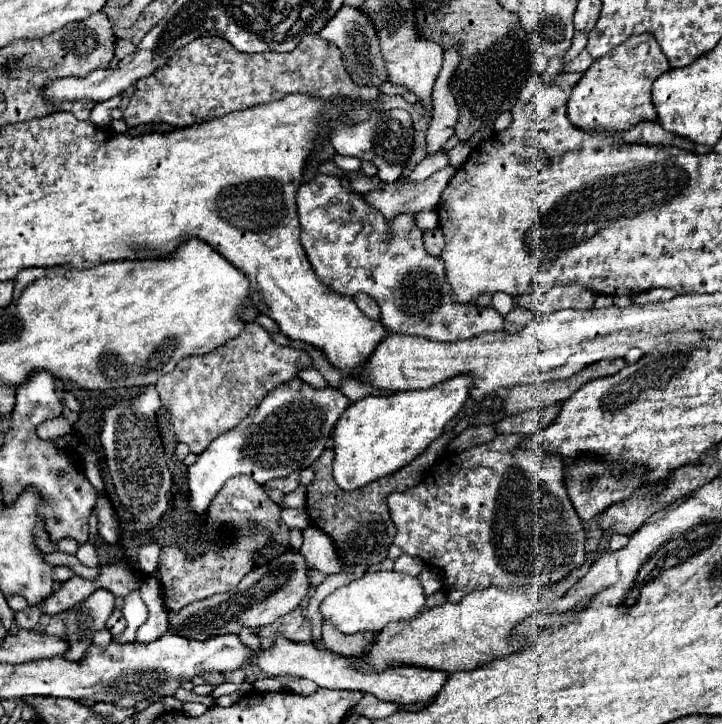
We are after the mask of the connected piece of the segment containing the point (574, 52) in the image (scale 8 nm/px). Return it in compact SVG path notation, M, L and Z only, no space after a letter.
M574 36L574 42L572 42L572 46L570 46L570 52L566 52L566 56L562 58L562 64L574 60L584 48L586 48L586 38L584 38L584 36Z

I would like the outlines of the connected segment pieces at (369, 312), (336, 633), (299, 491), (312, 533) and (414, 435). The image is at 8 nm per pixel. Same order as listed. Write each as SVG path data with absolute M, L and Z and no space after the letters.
M358 292L356 294L356 304L358 304L358 308L366 314L366 316L370 316L370 318L380 318L380 308L378 308L378 304L372 300L372 298L368 298L366 294L362 294L362 292Z
M328 620L322 622L322 646L334 654L340 656L356 656L360 654L368 642L362 638L362 634L342 634L340 630L336 630L336 626Z
M304 486L296 488L294 492L286 494L284 500L278 502L278 506L280 506L280 508L304 508L304 492L306 492Z
M308 526L304 530L304 544L300 554L304 556L308 570L320 570L324 574L336 574L344 570L340 556L336 556L336 548L332 548L332 540L328 540L328 536L324 536L318 528Z
M458 376L430 390L406 390L392 396L366 396L354 402L334 428L334 480L342 490L358 490L398 472L442 436L444 426L464 408L472 380Z

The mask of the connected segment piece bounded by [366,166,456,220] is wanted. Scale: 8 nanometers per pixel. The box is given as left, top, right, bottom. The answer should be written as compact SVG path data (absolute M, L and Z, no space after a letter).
M446 166L418 184L384 184L382 188L368 192L366 200L368 204L384 212L386 220L392 220L400 212L420 212L426 208L436 208L440 194L452 180L454 172L456 168Z

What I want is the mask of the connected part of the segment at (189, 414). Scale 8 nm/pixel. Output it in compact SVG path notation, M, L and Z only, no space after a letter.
M252 322L252 324L246 324L246 328L242 330L238 338L228 340L224 346L202 356L190 356L180 360L180 364L176 364L176 368L170 374L160 376L160 380L156 382L156 390L160 394L162 406L170 414L170 422L174 426L174 434L178 442L188 444L192 454L202 454L214 438L236 428L248 416L248 412L262 402L262 398L270 390L296 378L298 372L308 366L310 366L310 358L304 350L296 350L296 348L280 346L272 342L270 334L260 324Z

